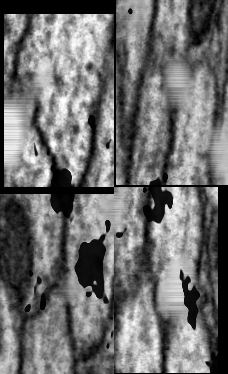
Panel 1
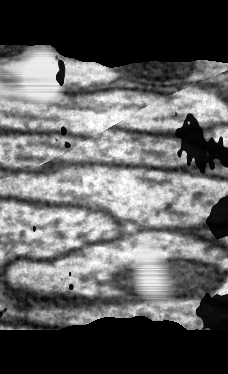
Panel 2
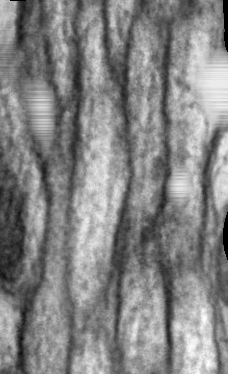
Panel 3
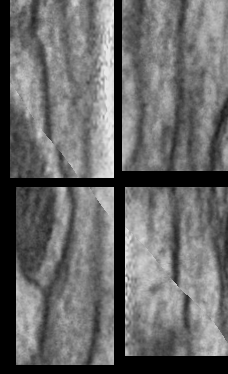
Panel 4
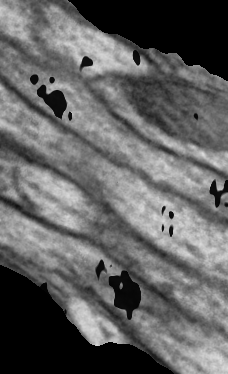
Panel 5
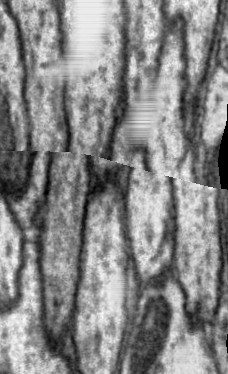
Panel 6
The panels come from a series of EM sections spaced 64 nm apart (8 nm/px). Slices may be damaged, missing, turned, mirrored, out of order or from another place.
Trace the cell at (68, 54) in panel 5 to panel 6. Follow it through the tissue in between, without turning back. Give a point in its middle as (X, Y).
(1, 241)

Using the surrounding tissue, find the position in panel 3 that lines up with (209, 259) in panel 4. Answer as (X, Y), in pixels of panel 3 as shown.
(202, 291)

